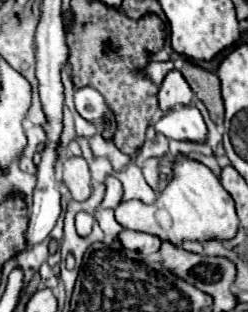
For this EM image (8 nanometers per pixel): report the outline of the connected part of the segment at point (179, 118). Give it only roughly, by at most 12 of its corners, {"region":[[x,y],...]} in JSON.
{"region":[[197,107],[159,115],[153,129],[169,139],[205,141]]}

